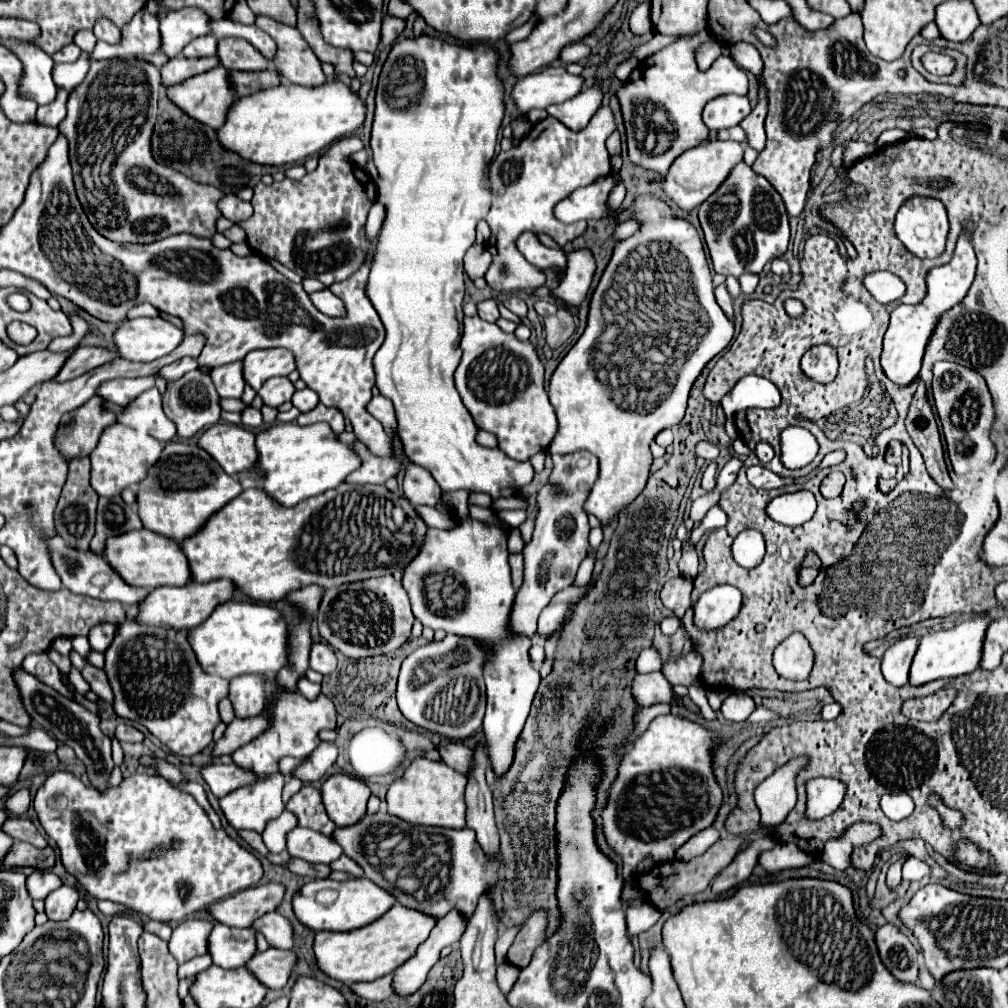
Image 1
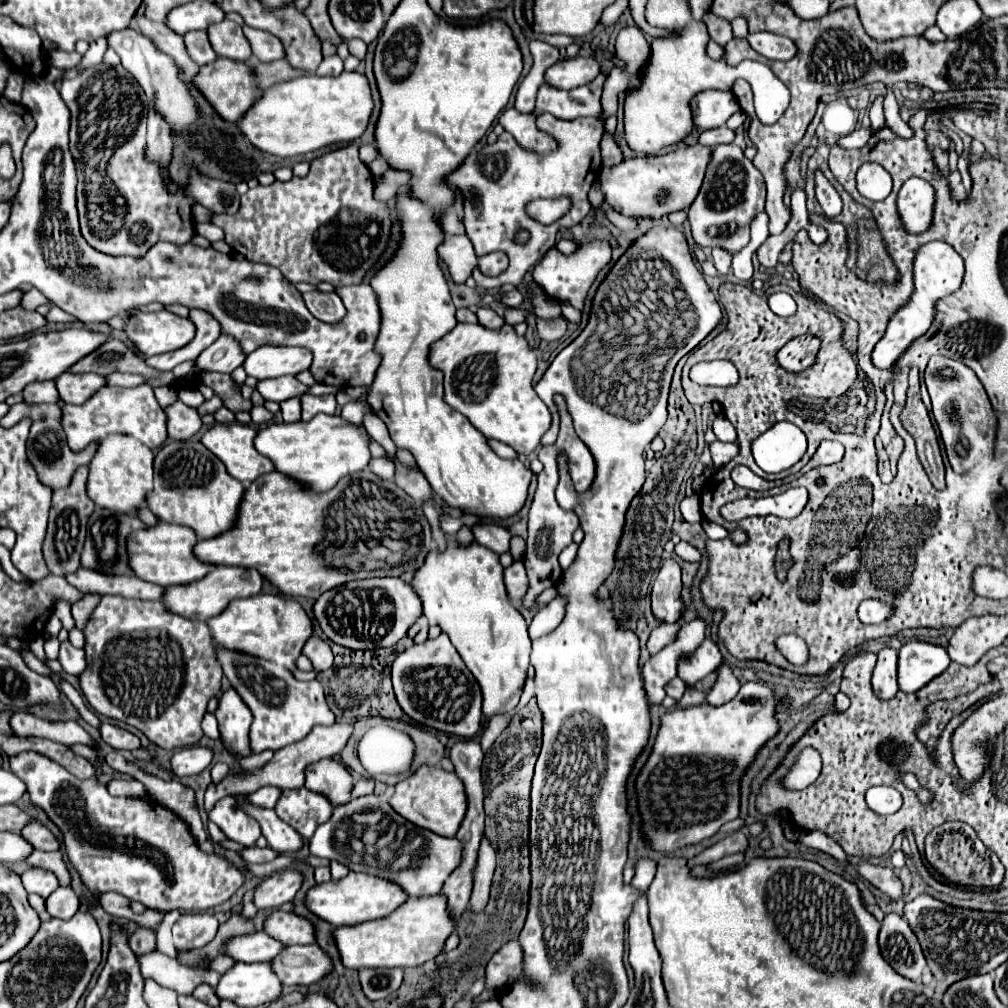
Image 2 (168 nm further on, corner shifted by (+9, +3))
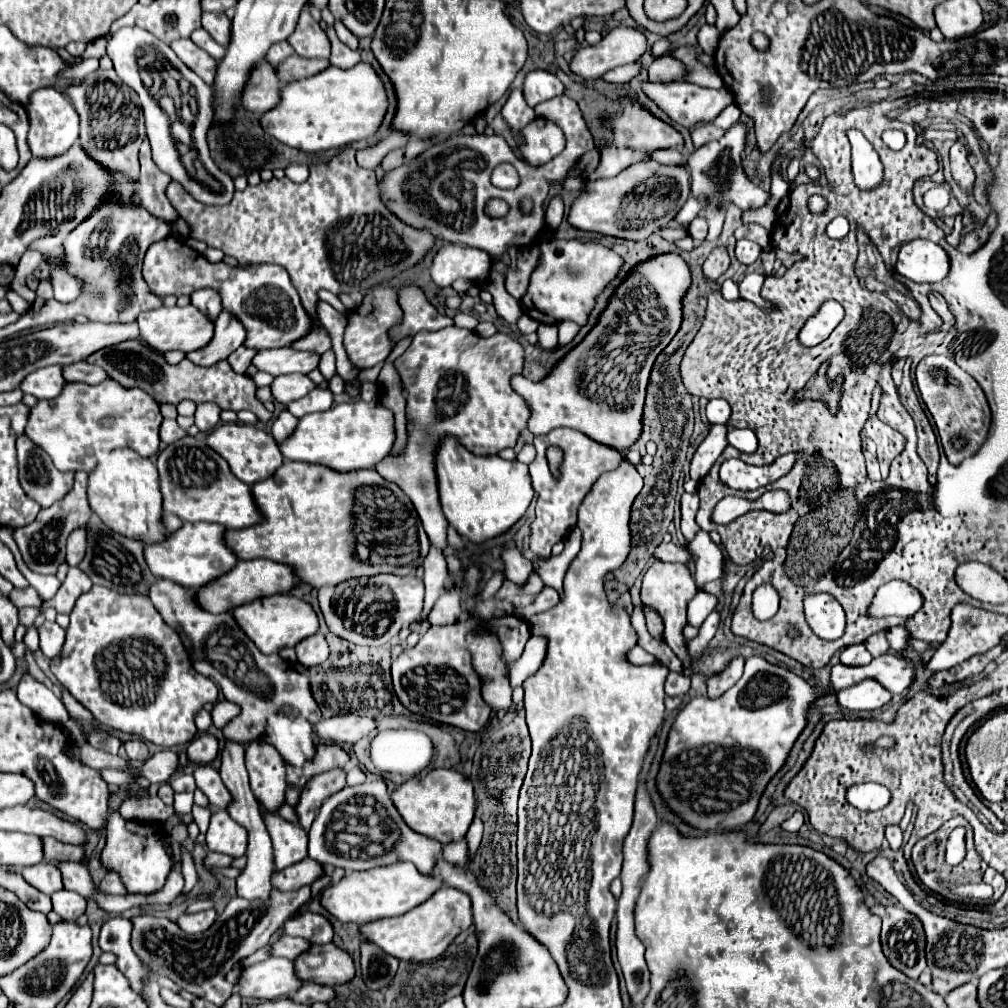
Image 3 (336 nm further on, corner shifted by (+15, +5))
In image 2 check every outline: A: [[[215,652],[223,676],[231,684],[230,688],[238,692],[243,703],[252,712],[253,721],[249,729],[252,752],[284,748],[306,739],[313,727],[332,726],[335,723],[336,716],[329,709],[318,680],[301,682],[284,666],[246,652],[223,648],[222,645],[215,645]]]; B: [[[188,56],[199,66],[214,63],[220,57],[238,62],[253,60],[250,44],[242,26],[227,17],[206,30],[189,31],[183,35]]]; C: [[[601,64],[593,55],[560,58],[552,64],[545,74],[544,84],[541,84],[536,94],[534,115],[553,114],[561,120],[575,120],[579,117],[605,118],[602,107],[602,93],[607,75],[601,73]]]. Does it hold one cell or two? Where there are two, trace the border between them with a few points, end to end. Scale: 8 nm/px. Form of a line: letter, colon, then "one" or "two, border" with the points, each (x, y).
A: one
B: two, border (206, 30), (212, 49), (220, 56)
C: two, border (600, 73), (589, 83), (570, 89), (560, 89), (544, 83)

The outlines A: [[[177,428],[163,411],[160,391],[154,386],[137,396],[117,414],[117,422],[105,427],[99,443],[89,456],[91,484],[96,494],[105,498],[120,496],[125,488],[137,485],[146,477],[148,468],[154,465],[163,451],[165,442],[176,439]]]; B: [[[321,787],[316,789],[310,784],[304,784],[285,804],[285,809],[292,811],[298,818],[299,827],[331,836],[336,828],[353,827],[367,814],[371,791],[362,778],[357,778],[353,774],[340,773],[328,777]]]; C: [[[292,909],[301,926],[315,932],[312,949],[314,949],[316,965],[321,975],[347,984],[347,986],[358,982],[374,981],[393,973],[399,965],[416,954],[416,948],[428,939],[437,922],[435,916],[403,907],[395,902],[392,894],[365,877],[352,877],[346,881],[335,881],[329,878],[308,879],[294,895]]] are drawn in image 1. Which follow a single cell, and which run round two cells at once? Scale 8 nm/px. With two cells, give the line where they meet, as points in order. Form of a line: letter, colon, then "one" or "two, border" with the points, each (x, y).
A: two, border (117, 422), (119, 421), (133, 428), (142, 429), (163, 443)
B: two, border (321, 789), (323, 807), (327, 816), (336, 827)
C: two, border (395, 902), (385, 913), (364, 926), (345, 931), (322, 929), (315, 932)

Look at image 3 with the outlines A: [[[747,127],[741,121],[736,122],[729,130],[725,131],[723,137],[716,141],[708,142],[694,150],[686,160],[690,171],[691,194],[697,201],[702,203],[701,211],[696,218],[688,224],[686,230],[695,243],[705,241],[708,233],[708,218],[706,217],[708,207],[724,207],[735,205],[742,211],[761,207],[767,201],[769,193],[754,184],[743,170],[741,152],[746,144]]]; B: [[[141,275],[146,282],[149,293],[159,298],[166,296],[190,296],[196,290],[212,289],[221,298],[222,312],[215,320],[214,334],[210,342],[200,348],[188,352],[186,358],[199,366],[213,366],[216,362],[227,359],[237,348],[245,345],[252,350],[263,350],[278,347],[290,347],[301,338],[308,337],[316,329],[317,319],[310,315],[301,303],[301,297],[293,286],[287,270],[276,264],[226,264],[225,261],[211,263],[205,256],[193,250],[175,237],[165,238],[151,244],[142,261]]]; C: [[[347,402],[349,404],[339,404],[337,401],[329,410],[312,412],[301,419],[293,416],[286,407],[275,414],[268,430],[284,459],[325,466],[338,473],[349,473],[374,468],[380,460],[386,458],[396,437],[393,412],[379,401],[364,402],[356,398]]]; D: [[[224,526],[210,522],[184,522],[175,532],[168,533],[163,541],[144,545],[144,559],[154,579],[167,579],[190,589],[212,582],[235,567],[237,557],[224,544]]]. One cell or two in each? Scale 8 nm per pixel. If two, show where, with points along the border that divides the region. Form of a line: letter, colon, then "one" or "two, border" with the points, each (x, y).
A: one
B: two, border (222, 309), (224, 308), (241, 323), (245, 330), (244, 344)
C: two, border (299, 419), (290, 434), (275, 440)
D: one

